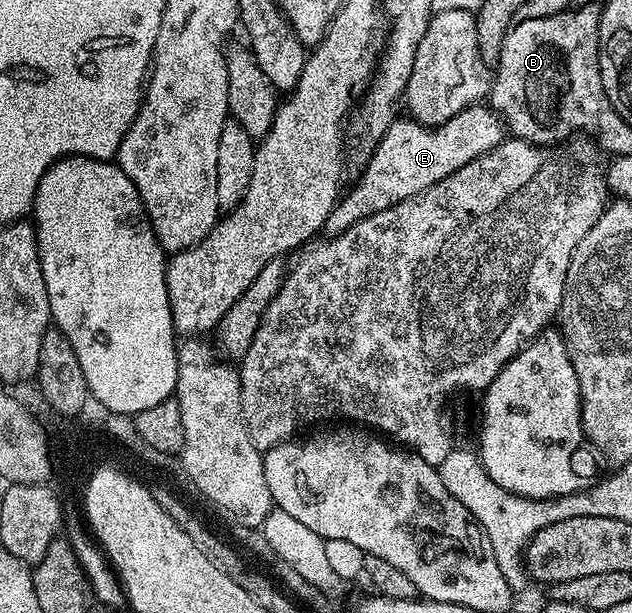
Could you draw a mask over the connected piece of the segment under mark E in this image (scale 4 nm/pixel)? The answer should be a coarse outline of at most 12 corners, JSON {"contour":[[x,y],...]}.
{"contour":[[472,104],[436,128],[394,119],[323,229],[421,195],[507,136]]}

